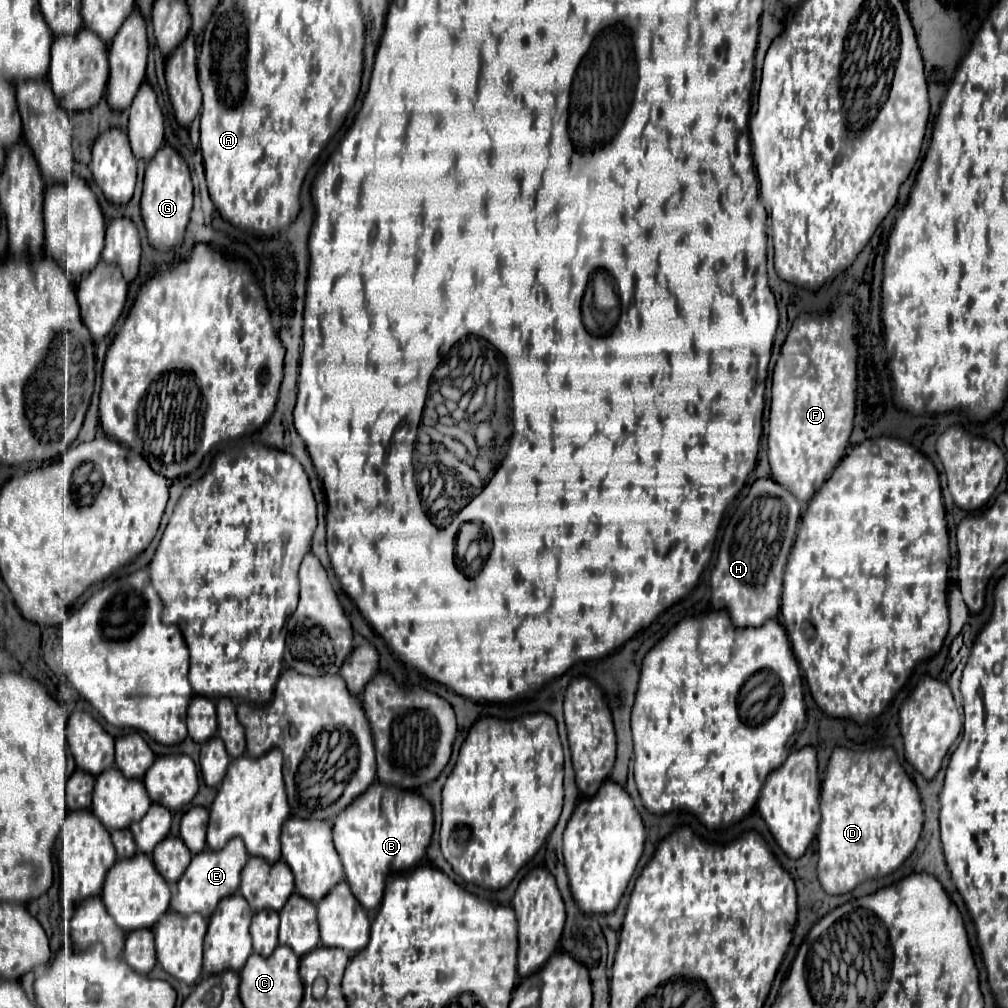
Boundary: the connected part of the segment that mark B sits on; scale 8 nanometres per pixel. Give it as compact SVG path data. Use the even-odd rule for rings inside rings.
M373 782L371 788L367 792L363 792L363 796L353 800L335 818L335 822L333 822L333 844L335 844L335 850L341 858L341 862L343 862L347 884L351 886L353 896L359 900L359 904L365 910L375 910L381 904L387 876L407 872L423 860L427 846L431 844L431 836L433 836L433 806L423 796L419 796L411 790L387 786L387 784L381 784L381 782Z

